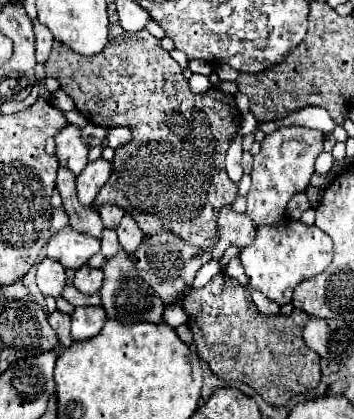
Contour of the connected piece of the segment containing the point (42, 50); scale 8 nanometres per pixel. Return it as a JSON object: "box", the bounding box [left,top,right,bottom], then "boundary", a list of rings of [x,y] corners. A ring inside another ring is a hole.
{"box":[34,21,54,63],"boundary":[[[34,21],[34,33],[36,33],[36,59],[38,59],[38,63],[44,63],[50,55],[54,37],[48,31],[48,27],[42,25],[40,21]]]}

